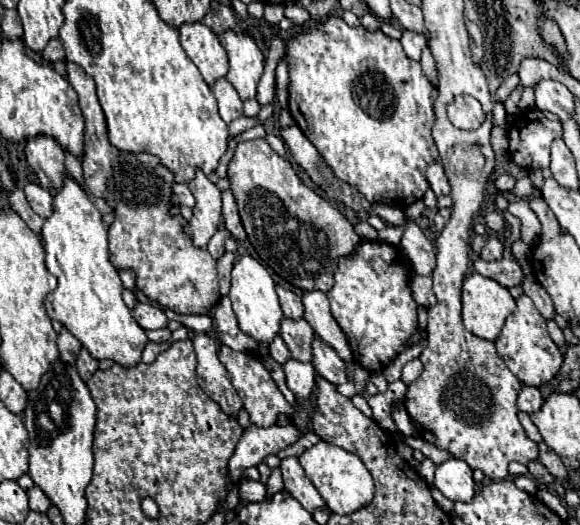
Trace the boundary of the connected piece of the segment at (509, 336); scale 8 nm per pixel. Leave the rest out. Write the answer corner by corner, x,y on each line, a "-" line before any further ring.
525,294
517,298
517,308
505,320
505,326
499,334
499,338
495,340
495,346
497,346
499,356
507,364
507,368
527,386
547,384
559,372
561,362
563,362
559,348
555,346
555,342
551,340
551,336
547,332
545,318
539,314
539,310
531,302
531,298
527,298

